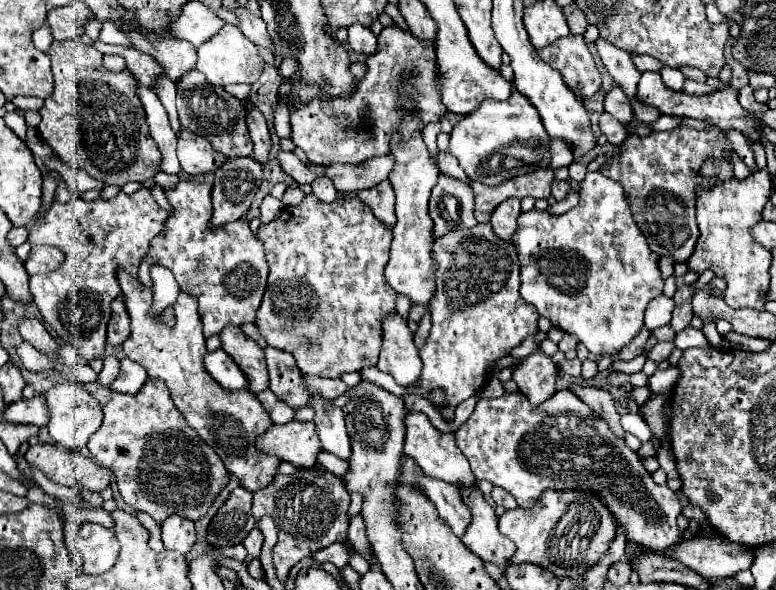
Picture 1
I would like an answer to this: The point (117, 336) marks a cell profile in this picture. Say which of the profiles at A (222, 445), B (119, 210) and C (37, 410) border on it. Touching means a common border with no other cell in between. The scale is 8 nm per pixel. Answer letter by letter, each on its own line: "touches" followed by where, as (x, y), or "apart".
A: touches (128, 316)
B: touches (109, 320)
C: apart

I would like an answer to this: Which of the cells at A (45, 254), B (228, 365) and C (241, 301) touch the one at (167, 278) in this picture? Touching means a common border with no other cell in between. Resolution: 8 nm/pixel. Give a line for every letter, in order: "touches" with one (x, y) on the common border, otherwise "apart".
A: apart
B: apart
C: touches (171, 271)

